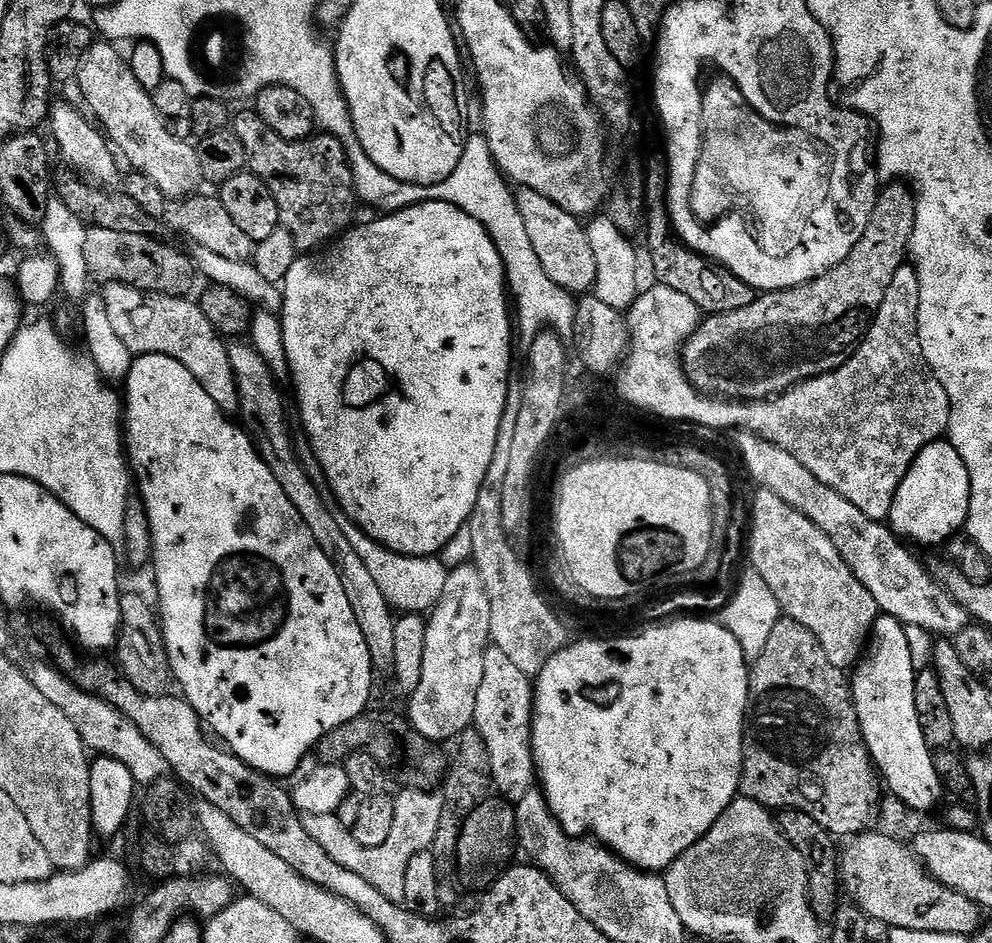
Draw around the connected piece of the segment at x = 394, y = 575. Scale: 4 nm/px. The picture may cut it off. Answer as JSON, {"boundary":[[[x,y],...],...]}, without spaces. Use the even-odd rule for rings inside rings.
{"boundary":[[[337,515],[338,530],[346,534],[346,542],[354,548],[354,554],[362,558],[366,570],[370,570],[374,582],[378,582],[378,590],[389,606],[400,614],[428,614],[435,608],[438,598],[442,598],[442,590],[446,590],[446,578],[449,569],[441,564],[436,556],[403,556],[376,540],[370,539],[360,528],[357,528],[347,516]]]}

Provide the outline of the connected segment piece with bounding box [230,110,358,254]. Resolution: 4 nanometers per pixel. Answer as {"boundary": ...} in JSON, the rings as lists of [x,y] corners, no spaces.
{"boundary":[[[255,110],[237,116],[235,113],[230,128],[238,134],[238,142],[246,150],[247,171],[262,178],[270,194],[274,194],[280,227],[294,238],[297,253],[308,254],[335,241],[353,223],[356,200],[358,204],[356,177],[352,174],[349,154],[338,137],[313,134],[307,140],[278,138]]]}

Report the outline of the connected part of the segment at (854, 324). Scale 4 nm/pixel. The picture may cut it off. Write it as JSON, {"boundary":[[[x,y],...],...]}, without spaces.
{"boundary":[[[904,182],[885,183],[876,193],[874,210],[870,214],[870,223],[866,226],[864,237],[860,239],[858,246],[854,246],[854,250],[850,250],[850,254],[841,264],[834,266],[826,274],[822,274],[818,278],[814,278],[805,284],[799,284],[798,286],[787,288],[781,292],[766,292],[757,295],[756,300],[750,302],[750,306],[742,306],[742,310],[723,312],[717,316],[708,316],[701,323],[700,327],[692,333],[692,336],[688,340],[685,340],[682,345],[682,367],[684,373],[688,375],[688,380],[695,386],[697,392],[701,394],[711,394],[716,398],[737,402],[755,402],[757,400],[771,400],[772,397],[781,396],[782,393],[795,388],[803,380],[813,380],[822,374],[830,374],[834,370],[841,368],[856,353],[857,348],[859,348],[860,341],[863,340],[865,332],[868,331],[869,324],[876,317],[876,311],[882,306],[882,298],[884,297],[885,290],[888,289],[888,284],[894,282],[894,274],[900,268],[905,267],[906,257],[910,252],[912,232],[915,228],[916,198],[911,187]]]}

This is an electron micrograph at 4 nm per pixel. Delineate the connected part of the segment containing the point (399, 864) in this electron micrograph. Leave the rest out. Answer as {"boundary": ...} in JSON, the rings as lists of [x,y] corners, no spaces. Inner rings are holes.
{"boundary":[[[413,788],[397,791],[393,799],[393,829],[382,846],[366,849],[352,837],[351,831],[344,828],[334,814],[314,814],[304,816],[304,829],[318,846],[346,870],[352,870],[370,882],[378,891],[390,900],[402,901],[402,889],[406,878],[406,862],[415,852],[432,847],[434,834],[438,834],[438,822],[442,818],[443,799],[435,791],[419,792]]]}

